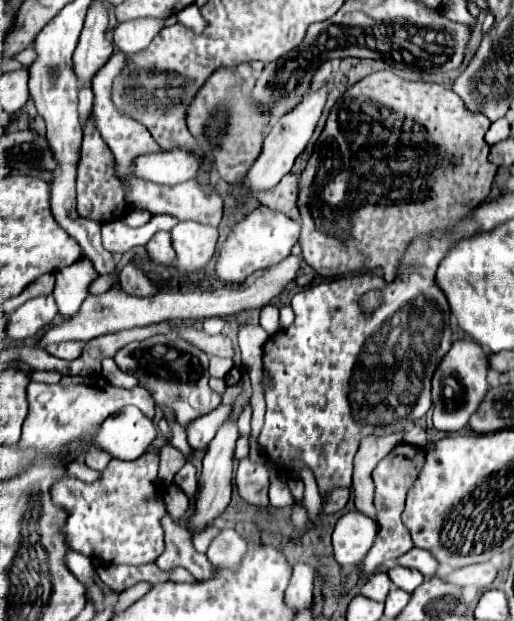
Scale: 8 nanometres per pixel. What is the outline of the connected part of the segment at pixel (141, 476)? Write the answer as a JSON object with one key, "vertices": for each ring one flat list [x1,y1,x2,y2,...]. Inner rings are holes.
{"vertices":[[144,453,136,461,112,459,94,483,82,483,74,477,62,477,52,497,68,509,64,535,70,549,102,559,104,563,144,565,164,553,164,529,160,519,166,515,164,501,158,497,158,455]]}

